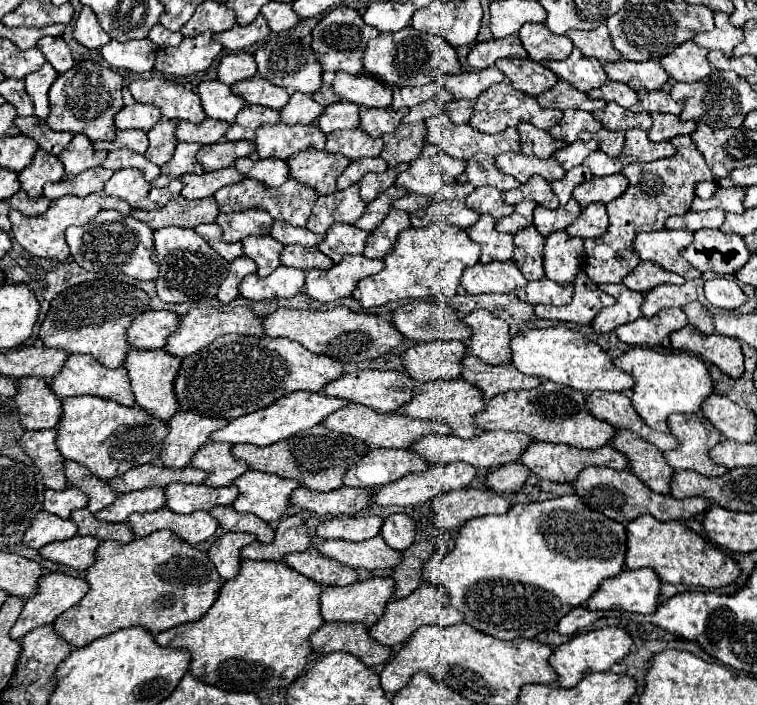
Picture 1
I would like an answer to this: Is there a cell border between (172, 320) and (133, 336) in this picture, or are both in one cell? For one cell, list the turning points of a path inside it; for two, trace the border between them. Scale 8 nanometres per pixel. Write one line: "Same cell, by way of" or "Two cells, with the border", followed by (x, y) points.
Same cell, by way of (150, 327)

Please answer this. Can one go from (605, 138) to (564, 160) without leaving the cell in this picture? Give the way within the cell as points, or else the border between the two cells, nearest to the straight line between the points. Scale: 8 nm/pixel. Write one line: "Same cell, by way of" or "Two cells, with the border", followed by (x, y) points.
Two cells, with the border (578, 139), (586, 143), (589, 142), (589, 140), (596, 140), (596, 143), (598, 143), (599, 145), (599, 149)

